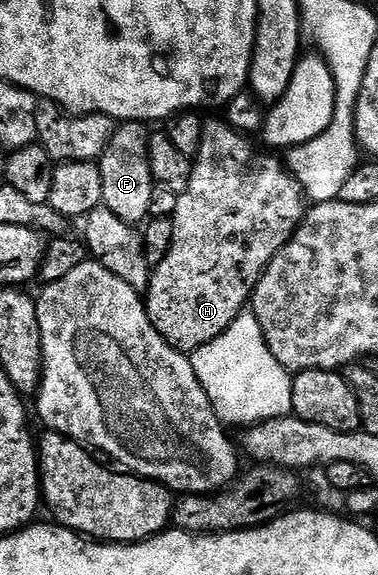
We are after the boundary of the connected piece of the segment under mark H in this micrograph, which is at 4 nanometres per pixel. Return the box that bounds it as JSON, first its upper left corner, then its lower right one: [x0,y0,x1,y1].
[144,118,308,353]

